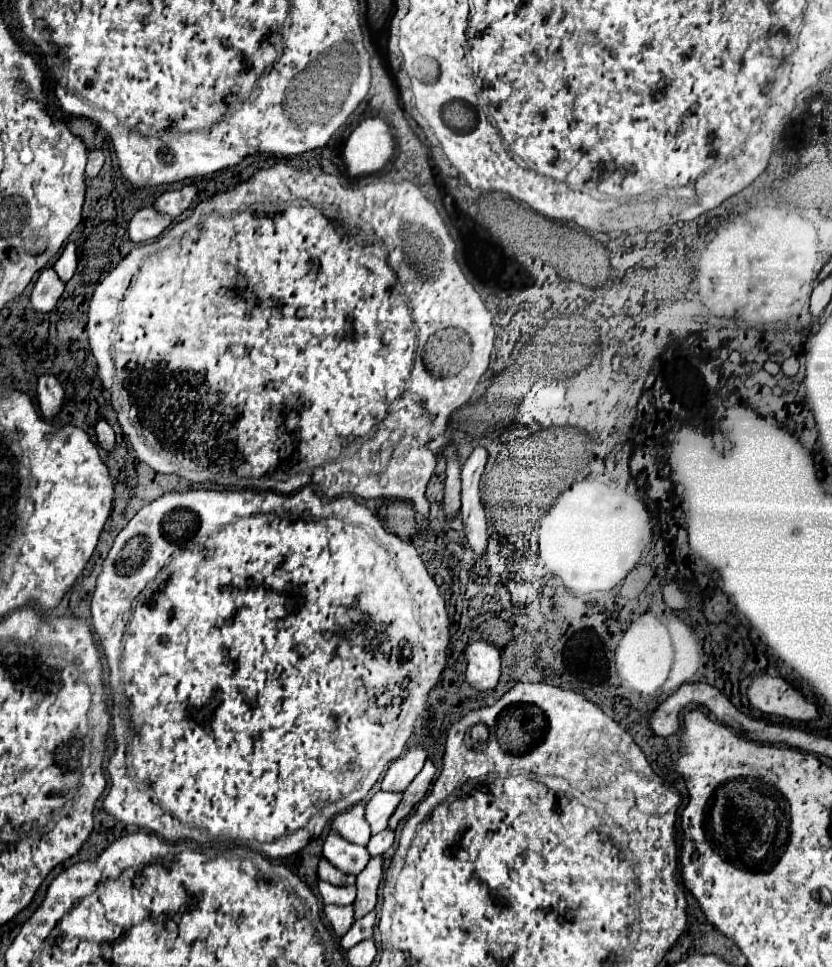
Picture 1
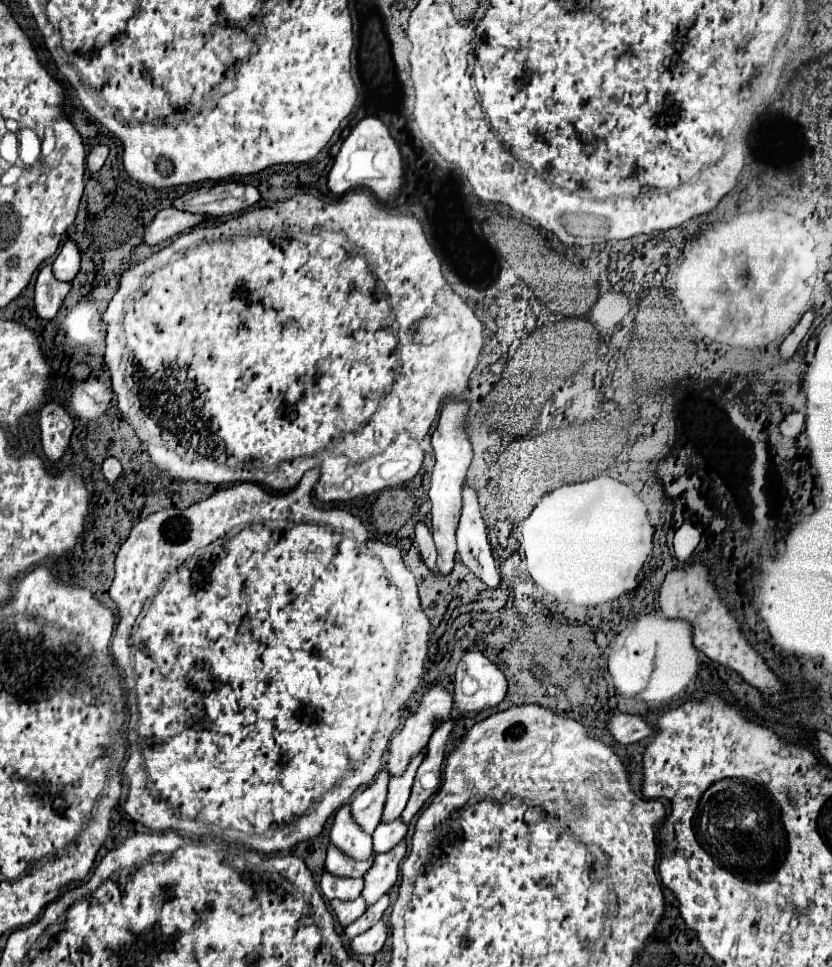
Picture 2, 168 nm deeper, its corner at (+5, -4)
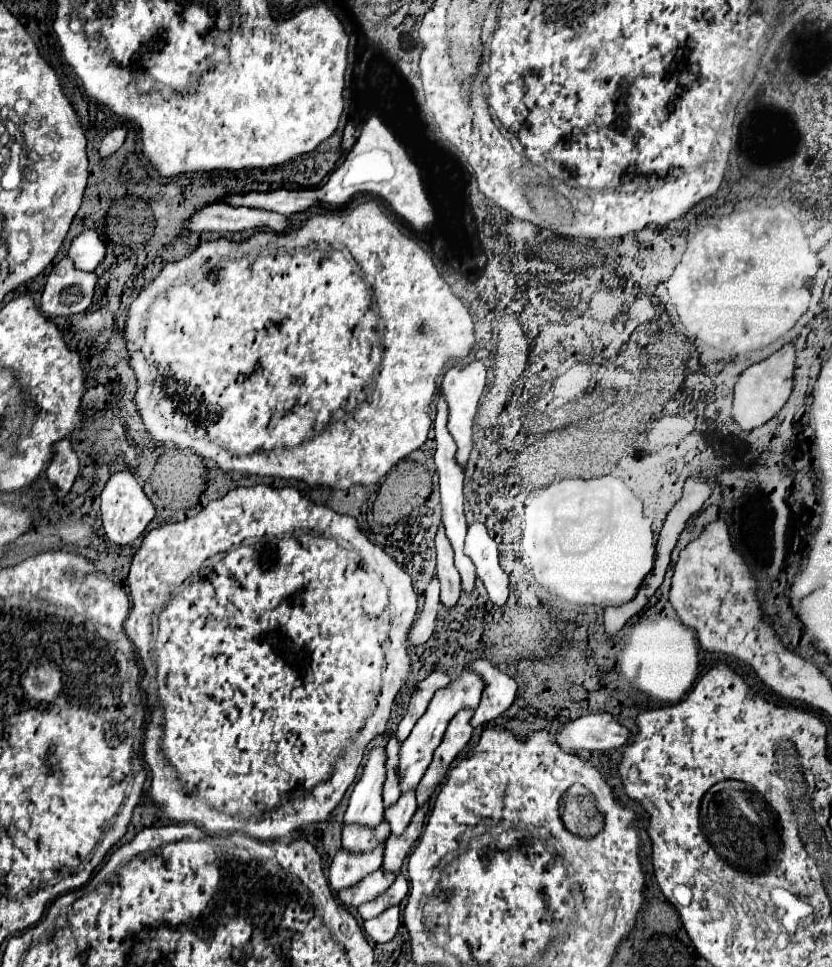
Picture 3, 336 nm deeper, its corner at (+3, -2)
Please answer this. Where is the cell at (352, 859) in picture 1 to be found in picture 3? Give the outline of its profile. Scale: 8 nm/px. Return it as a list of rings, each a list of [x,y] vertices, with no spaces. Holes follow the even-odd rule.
[[[373,748],[369,752],[369,760],[365,764],[365,770],[355,784],[349,806],[343,818],[343,824],[357,824],[363,828],[375,828],[383,820],[383,802],[381,802],[381,786],[385,780],[383,770],[385,754],[383,748]]]

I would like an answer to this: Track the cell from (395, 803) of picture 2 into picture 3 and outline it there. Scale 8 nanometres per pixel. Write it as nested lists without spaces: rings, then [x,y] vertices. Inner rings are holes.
[[[461,672],[461,676],[457,680],[453,680],[447,688],[439,690],[427,712],[419,718],[419,722],[415,724],[413,732],[409,734],[409,738],[401,744],[401,750],[399,750],[399,772],[401,772],[401,794],[409,792],[409,790],[415,790],[421,776],[425,774],[427,766],[431,764],[431,756],[435,752],[435,748],[441,744],[441,738],[445,734],[445,728],[447,724],[451,722],[451,718],[459,712],[459,710],[465,710],[465,708],[471,708],[475,710],[479,706],[479,700],[481,700],[481,692],[483,692],[483,680],[477,676],[477,674],[471,674],[471,672]]]

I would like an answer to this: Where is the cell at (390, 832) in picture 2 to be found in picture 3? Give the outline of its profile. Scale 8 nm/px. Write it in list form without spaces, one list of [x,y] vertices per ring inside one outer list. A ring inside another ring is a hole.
[[[407,792],[405,796],[399,798],[397,804],[393,804],[391,808],[385,810],[385,820],[389,822],[391,826],[391,834],[399,836],[405,832],[405,828],[409,826],[413,814],[417,810],[417,804],[415,804],[415,792]]]

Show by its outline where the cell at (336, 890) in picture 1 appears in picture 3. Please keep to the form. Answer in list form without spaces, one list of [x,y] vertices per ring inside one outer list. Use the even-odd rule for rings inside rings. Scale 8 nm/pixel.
[[[383,846],[363,854],[339,850],[329,866],[331,888],[339,892],[343,888],[351,888],[351,884],[359,884],[363,876],[369,876],[369,872],[375,872],[375,868],[381,866],[381,858],[383,858]]]

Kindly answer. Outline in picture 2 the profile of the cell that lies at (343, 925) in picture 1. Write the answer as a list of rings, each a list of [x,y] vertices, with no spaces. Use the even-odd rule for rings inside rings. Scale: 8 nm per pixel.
[[[361,896],[351,900],[351,902],[349,900],[347,902],[345,900],[331,900],[331,908],[337,916],[337,922],[345,928],[351,922],[355,922],[355,918],[359,918],[367,910],[367,902]]]

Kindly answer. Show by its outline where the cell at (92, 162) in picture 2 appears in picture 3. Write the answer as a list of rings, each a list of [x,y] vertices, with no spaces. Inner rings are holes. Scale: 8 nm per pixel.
[[[121,126],[121,128],[115,128],[115,130],[111,130],[105,138],[103,138],[103,142],[101,142],[101,148],[99,148],[99,156],[101,158],[107,158],[107,156],[111,156],[121,144],[123,144],[123,140],[125,140],[125,134],[127,134],[127,130],[125,130],[125,126]]]

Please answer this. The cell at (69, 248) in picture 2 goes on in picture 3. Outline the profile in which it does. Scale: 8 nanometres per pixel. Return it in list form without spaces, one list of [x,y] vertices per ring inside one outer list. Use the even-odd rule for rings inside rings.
[[[85,230],[81,232],[69,246],[67,258],[73,260],[75,268],[85,270],[85,272],[93,272],[97,268],[97,264],[103,260],[105,256],[105,244],[101,242],[99,234],[95,230]]]

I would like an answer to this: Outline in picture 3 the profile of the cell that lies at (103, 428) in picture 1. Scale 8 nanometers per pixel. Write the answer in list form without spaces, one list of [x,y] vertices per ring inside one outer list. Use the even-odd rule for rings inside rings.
[[[119,470],[119,472],[111,474],[111,478],[107,480],[107,484],[101,492],[101,518],[103,518],[103,528],[105,528],[107,538],[113,544],[129,546],[135,538],[141,536],[141,532],[147,528],[147,524],[153,520],[153,516],[155,516],[155,508],[153,508],[151,500],[145,496],[145,492],[141,490],[141,486],[135,480],[135,476],[131,474],[131,470]]]

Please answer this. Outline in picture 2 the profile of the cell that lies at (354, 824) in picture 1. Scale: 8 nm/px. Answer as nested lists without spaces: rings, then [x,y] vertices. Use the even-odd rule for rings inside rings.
[[[383,768],[375,776],[375,780],[365,790],[361,790],[351,802],[353,818],[357,818],[357,822],[361,822],[361,826],[365,826],[365,830],[369,830],[369,834],[381,822],[383,806],[385,806],[385,798],[387,798],[387,784],[389,784],[389,770]]]

